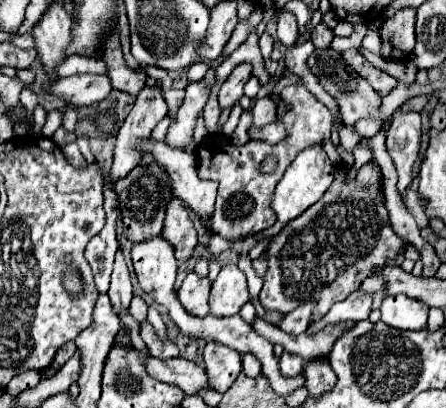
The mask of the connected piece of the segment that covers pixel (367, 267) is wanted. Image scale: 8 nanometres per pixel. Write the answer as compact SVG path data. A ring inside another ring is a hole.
M365 164L359 168L357 178L353 182L345 182L345 168L335 170L335 180L331 188L321 196L319 202L309 206L307 212L287 222L285 228L275 236L275 240L267 246L269 268L263 278L261 290L261 306L267 310L279 310L283 314L295 310L297 306L317 300L317 308L313 310L313 318L319 320L333 302L345 300L351 292L359 288L359 284L371 276L371 272L379 266L387 264L387 258L395 258L403 246L401 238L393 232L387 216L387 208L383 204L383 194L379 188L379 170L373 164Z

